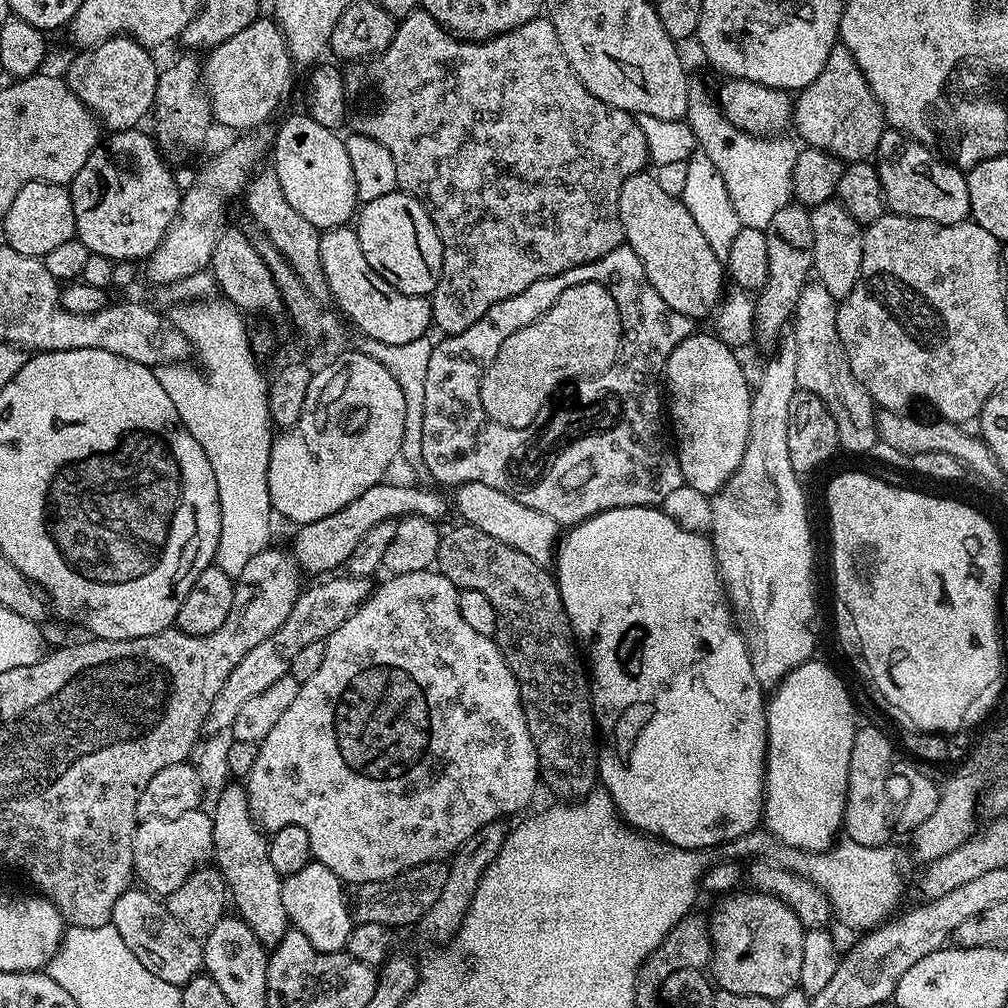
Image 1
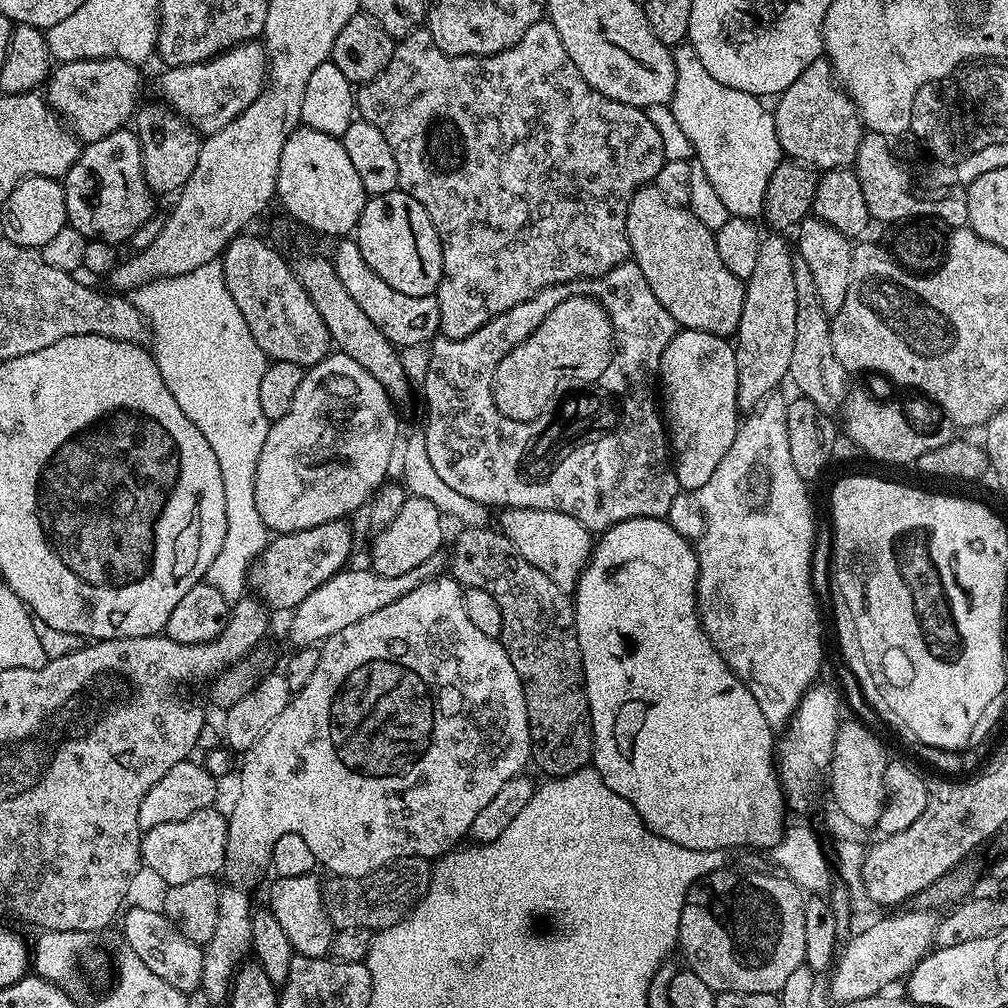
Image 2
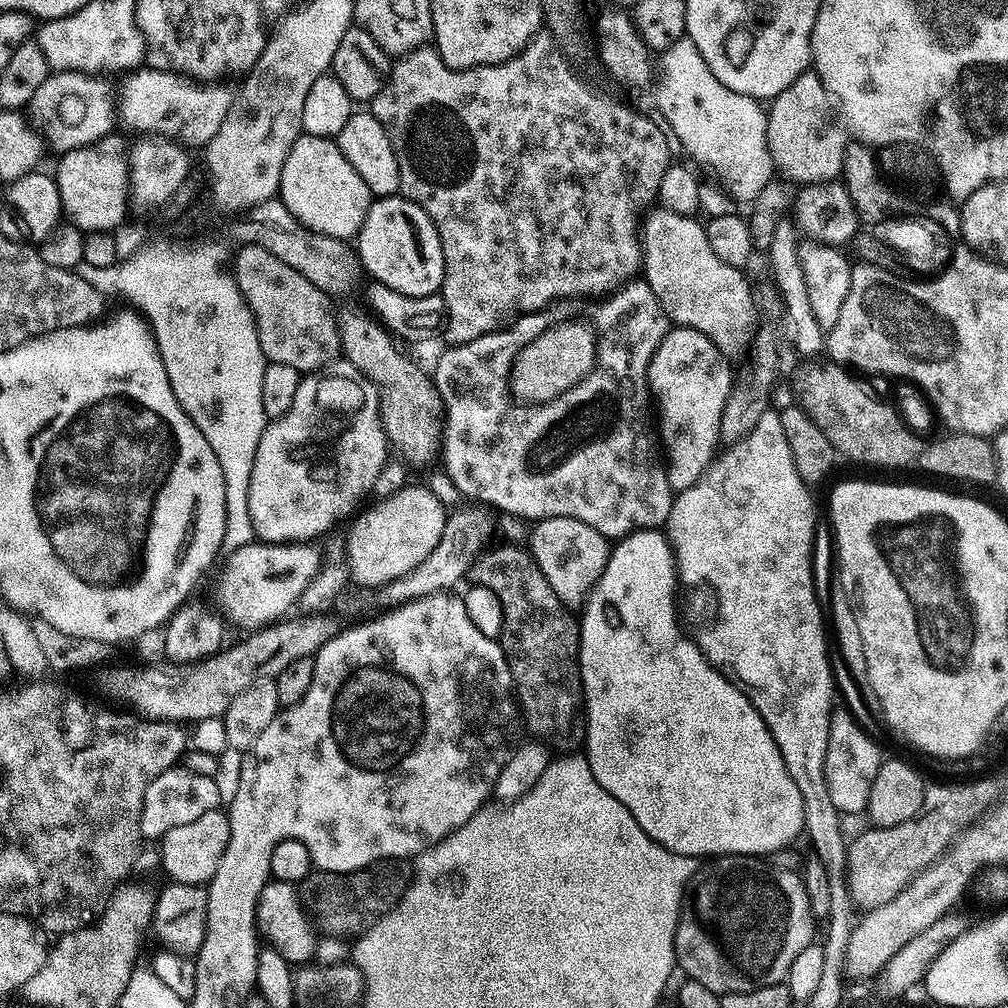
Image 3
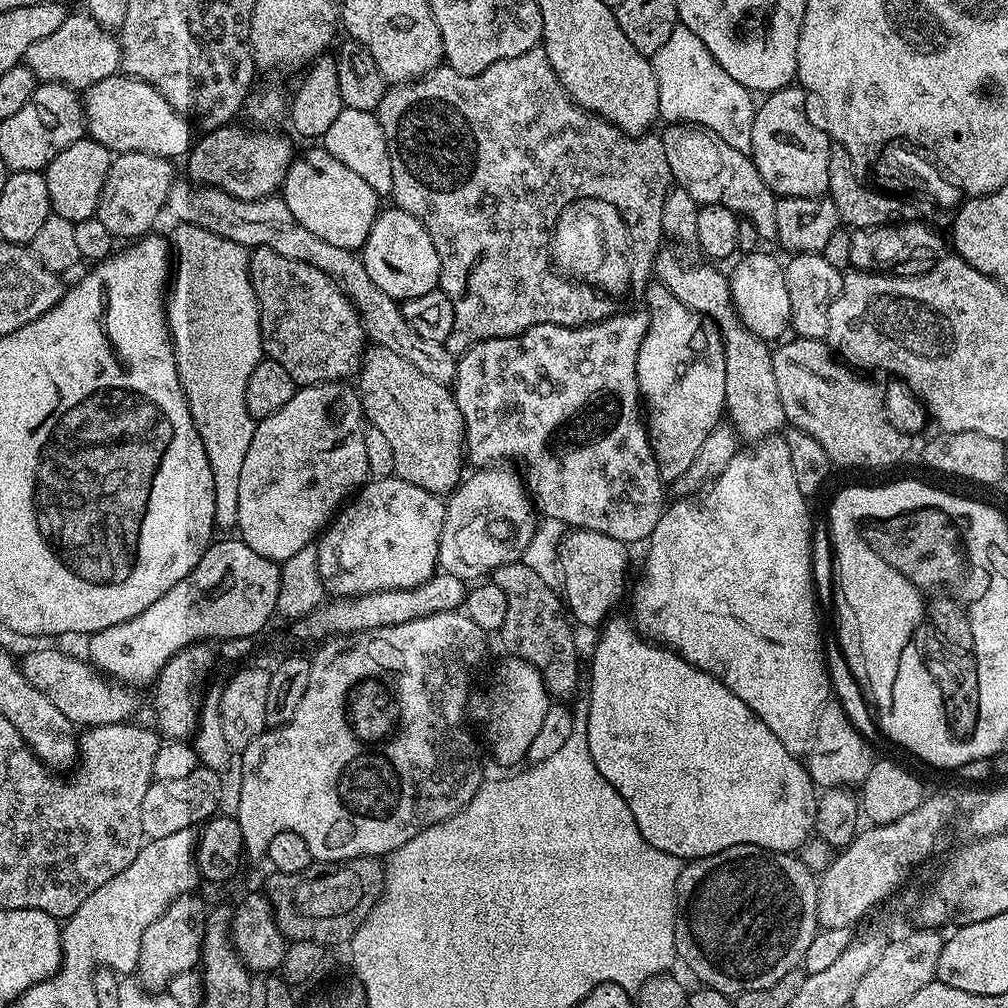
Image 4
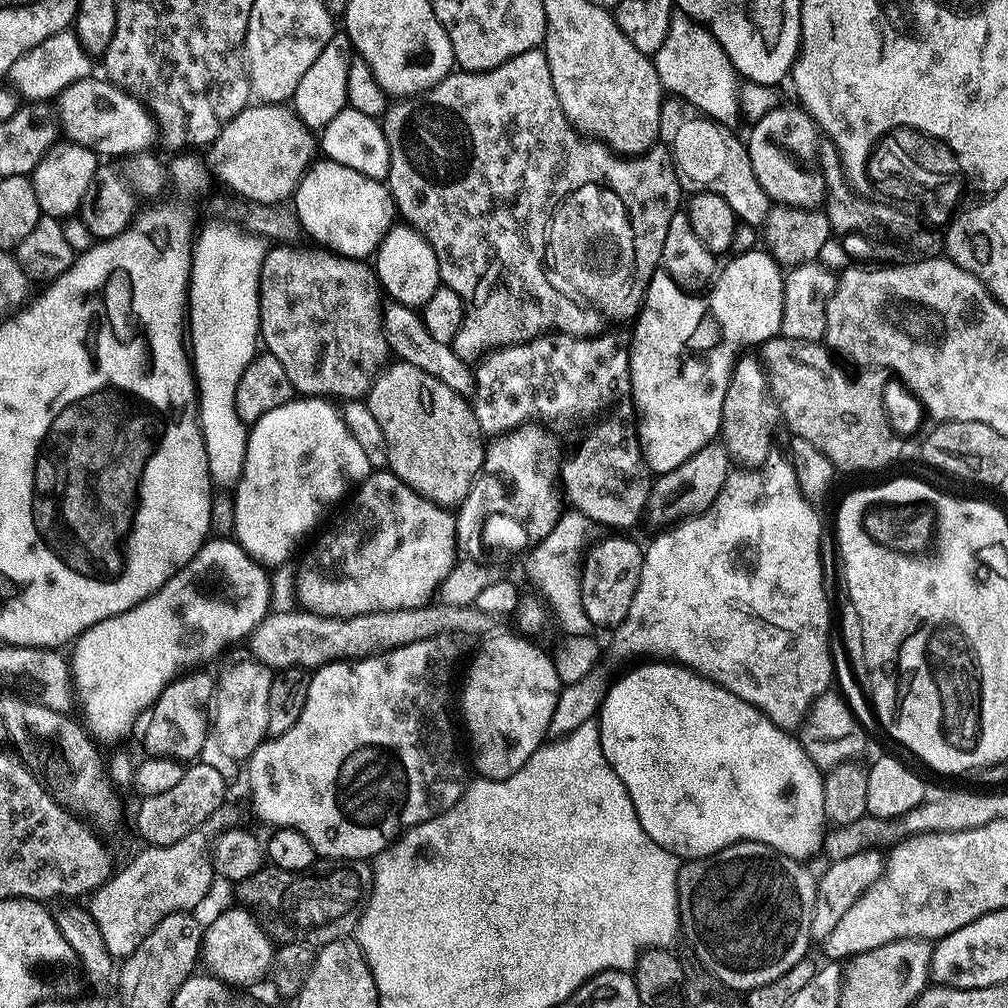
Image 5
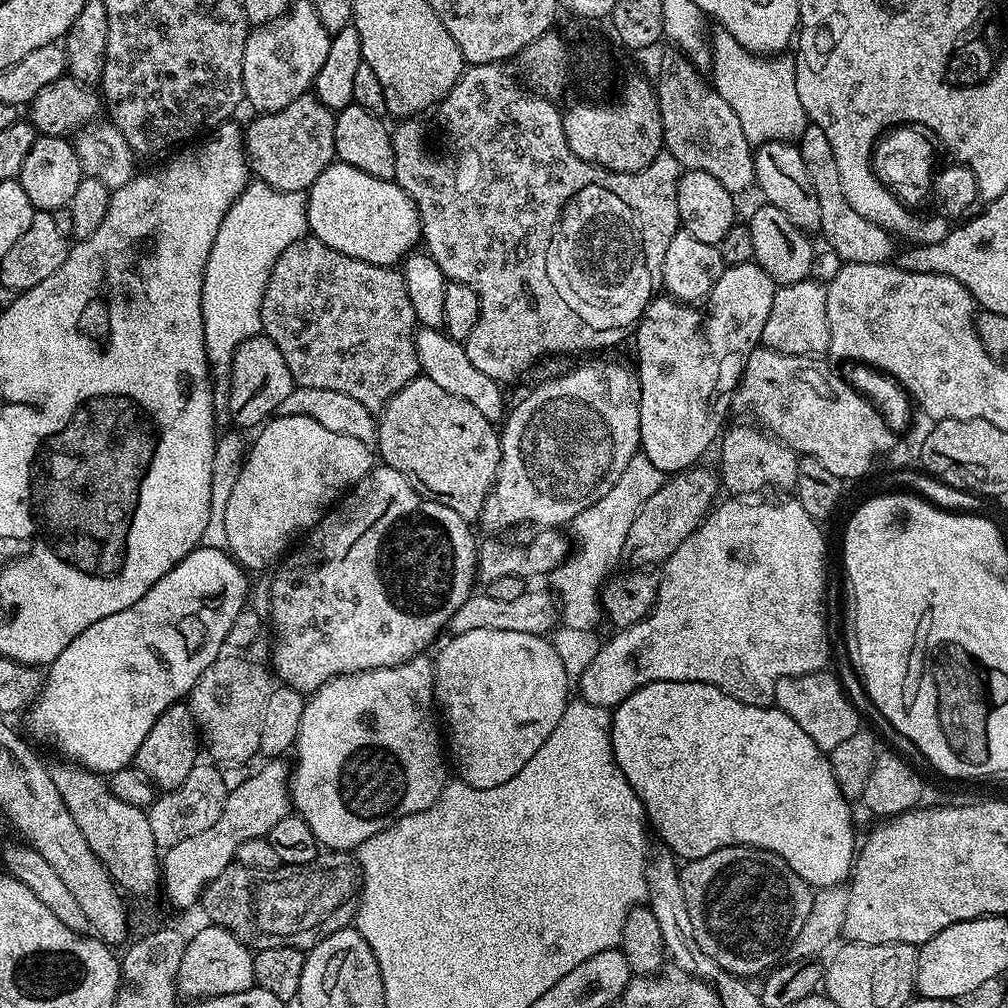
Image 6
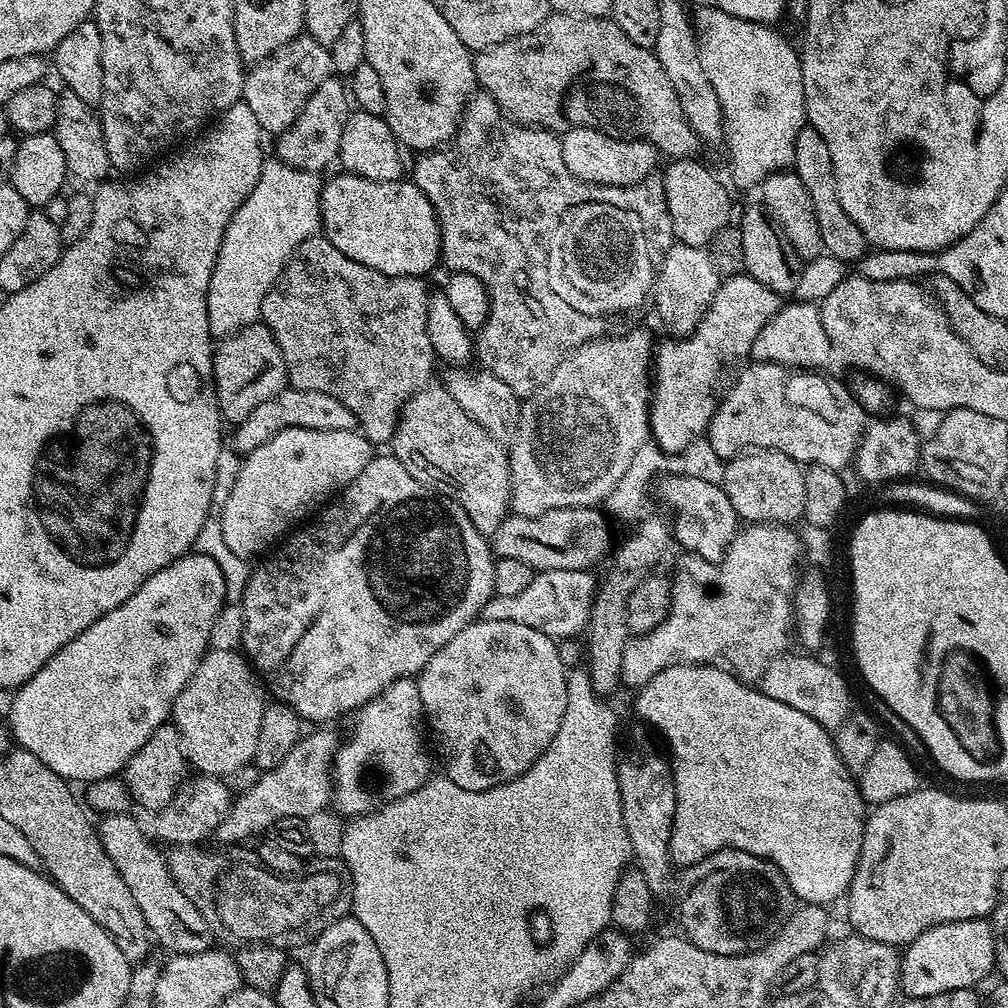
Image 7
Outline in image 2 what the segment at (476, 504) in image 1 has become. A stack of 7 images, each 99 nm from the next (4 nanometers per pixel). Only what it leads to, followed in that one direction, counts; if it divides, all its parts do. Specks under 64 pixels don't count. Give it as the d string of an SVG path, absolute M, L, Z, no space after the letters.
M506 508L499 513L499 531L530 562L530 566L538 566L558 590L575 593L576 584L584 573L584 567L592 556L594 547L593 533L578 518L570 518L570 514L562 514L558 510L534 510L533 508Z

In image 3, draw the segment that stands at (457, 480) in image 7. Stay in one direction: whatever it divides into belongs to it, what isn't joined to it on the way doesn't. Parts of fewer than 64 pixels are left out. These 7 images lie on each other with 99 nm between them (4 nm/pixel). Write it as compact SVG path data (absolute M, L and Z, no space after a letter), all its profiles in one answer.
M358 312L339 313L338 323L340 326L340 350L343 359L353 364L370 383L375 384L376 393L380 395L380 417L384 432L388 436L388 443L398 451L399 459L412 464L428 464L432 459L439 457L442 452L444 439L444 423L446 415L444 403L436 389L435 379L428 376L408 356L400 353L401 345L390 335L387 328L381 326L370 316L362 316Z

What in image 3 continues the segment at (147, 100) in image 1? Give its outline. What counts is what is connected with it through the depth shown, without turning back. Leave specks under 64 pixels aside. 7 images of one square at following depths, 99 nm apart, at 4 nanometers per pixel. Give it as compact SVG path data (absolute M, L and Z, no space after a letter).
M52 72L46 82L38 86L27 106L26 116L39 139L47 147L49 144L56 154L98 142L113 131L112 120L114 124L116 116L114 88L104 80L107 79L86 72Z

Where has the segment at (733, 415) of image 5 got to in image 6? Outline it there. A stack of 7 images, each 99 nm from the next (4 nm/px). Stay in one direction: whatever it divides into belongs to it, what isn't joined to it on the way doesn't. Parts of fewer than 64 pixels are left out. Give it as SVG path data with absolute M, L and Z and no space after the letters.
M732 428L719 437L720 468L718 476L732 494L752 494L763 488L795 489L798 474L798 456L788 445L767 431L756 428Z

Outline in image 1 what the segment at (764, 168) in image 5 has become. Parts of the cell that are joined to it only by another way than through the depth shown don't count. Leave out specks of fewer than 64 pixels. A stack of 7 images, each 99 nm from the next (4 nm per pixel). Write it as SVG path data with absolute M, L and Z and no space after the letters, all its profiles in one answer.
M837 42L818 78L799 89L792 105L791 127L796 128L795 135L804 139L807 147L820 148L845 162L875 157L878 142L886 131L884 111L845 44Z

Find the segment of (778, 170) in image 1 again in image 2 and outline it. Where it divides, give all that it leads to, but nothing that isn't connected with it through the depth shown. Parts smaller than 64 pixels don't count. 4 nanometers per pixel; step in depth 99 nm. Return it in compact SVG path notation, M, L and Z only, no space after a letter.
M691 46L677 47L672 57L676 81L670 107L678 126L690 138L695 163L706 174L710 186L714 186L718 198L722 198L729 216L755 221L764 210L770 174L774 174L782 159L775 115L764 109L761 97L722 86L702 66L702 58Z

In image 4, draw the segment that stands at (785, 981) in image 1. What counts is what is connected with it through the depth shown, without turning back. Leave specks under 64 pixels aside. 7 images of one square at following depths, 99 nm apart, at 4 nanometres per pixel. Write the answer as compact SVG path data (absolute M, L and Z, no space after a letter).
M739 844L738 846L730 846L718 854L710 854L697 860L687 861L681 867L680 877L676 880L678 908L682 913L683 927L684 924L688 927L689 942L696 944L697 950L700 951L700 956L686 957L684 964L686 967L692 968L693 974L700 979L699 983L701 985L729 994L745 992L746 990L762 990L766 986L774 986L774 982L778 982L778 978L782 978L782 974L793 971L803 961L806 950L818 931L818 921L816 919L816 911L818 911L818 894L816 893L818 880L815 875L812 877L811 870L798 857L799 855L796 854L775 852L769 848L759 848L753 844Z

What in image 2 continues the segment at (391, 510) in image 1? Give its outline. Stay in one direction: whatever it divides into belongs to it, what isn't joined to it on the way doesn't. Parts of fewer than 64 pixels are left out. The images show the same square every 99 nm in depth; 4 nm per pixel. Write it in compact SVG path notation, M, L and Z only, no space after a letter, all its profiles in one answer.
M342 519L331 520L310 530L285 532L269 539L258 562L250 569L251 591L258 594L269 609L295 608L302 602L302 598L306 598L306 594L318 590L322 582L326 582L349 563L352 536L354 537L354 529L351 523Z

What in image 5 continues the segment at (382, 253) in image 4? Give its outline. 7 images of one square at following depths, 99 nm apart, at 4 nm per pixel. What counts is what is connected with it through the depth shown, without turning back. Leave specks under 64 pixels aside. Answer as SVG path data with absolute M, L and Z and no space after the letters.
M400 222L389 230L379 248L374 253L374 271L380 287L385 293L392 295L391 299L407 308L423 309L424 305L434 298L434 290L442 287L438 258L426 242L426 238L418 230Z

